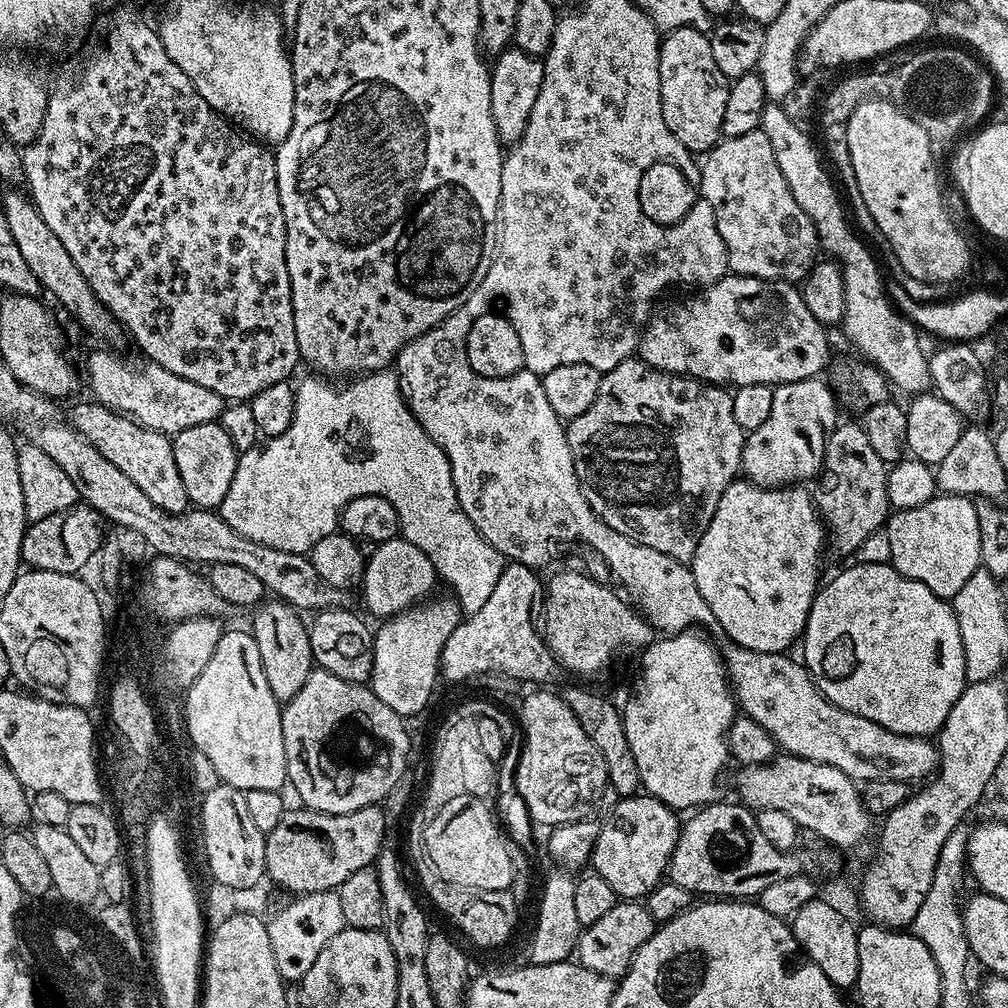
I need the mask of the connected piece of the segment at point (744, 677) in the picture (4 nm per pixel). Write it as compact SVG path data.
M731 642L725 645L722 659L739 711L754 718L787 755L834 766L857 782L878 778L923 781L937 771L940 753L931 739L894 734L870 718L834 706L816 689L812 675L799 659L791 660L791 655L782 652L746 650Z

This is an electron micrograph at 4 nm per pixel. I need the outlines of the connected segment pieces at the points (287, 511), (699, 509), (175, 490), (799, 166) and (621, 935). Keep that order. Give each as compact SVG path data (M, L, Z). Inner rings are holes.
M384 370L378 372L370 372L367 374L357 375L355 378L349 379L340 388L340 392L335 388L335 383L325 381L319 375L308 374L301 384L295 385L296 401L294 402L294 418L290 422L290 426L286 431L277 436L265 439L263 442L257 443L255 448L239 453L236 469L234 470L234 482L230 482L230 490L226 490L226 498L221 502L218 509L221 518L234 529L238 534L242 534L246 538L250 538L250 542L258 542L262 546L274 546L274 550L286 550L290 554L308 554L315 544L322 542L322 538L326 538L331 532L337 531L340 523L340 512L346 506L348 500L354 498L362 498L366 494L374 494L386 498L394 506L394 510L398 514L402 525L402 539L410 542L414 546L418 546L418 550L422 550L429 558L434 566L437 577L441 581L444 580L452 587L451 595L459 604L464 614L471 614L482 610L482 605L490 599L490 593L494 590L494 585L498 583L498 578L502 578L502 570L506 563L504 556L498 550L494 550L494 546L490 546L490 542L486 542L486 538L482 538L482 534L478 534L478 530L474 526L474 522L470 522L470 518L466 518L466 514L460 508L460 503L456 497L454 490L454 478L450 474L450 462L445 452L438 446L438 442L434 442L434 438L430 438L426 434L426 430L422 430L422 426L416 427L416 440L408 440L408 456L400 456L400 440L384 440L384 448L368 448L368 456L360 456L360 462L352 464L348 468L348 456L356 450L356 446L360 444L362 436L366 434L366 430L372 426L372 404L374 404L374 396L378 392L378 382L384 378ZM368 480L376 480L376 488L368 488Z
M629 358L618 366L614 366L614 370L601 375L598 394L594 402L590 402L590 406L586 406L582 414L567 421L566 431L570 442L570 454L574 454L574 470L582 486L582 494L586 494L586 502L590 502L594 514L598 514L611 528L618 530L618 534L626 534L637 544L650 546L654 550L662 550L662 554L675 560L691 562L694 558L694 550L698 550L698 542L702 534L706 534L706 526L710 526L710 518L714 518L714 510L718 510L718 498L722 498L726 486L737 479L741 471L740 459L746 433L740 429L738 421L734 419L732 392L719 384L695 380L692 376L678 376L674 372L663 372L645 364L639 358Z
M95 402L80 404L70 412L70 423L76 431L80 432L102 454L102 458L114 462L150 502L154 502L164 512L173 514L186 512L190 507L190 501L186 494L186 486L182 486L182 474L178 474L178 462L174 462L174 450L169 437L162 432L155 432L149 428L143 428L135 420L124 416L121 412L115 412Z
M776 102L765 103L759 131L764 132L766 138L770 138L774 158L778 158L778 170L782 170L782 178L786 178L786 186L790 194L794 194L798 206L802 206L810 222L814 222L820 248L829 252L827 255L838 262L843 272L842 327L844 326L849 342L861 352L857 353L867 363L876 365L884 373L893 389L901 388L904 392L910 392L909 394L927 393L932 388L932 379L928 369L929 353L924 352L923 346L920 345L921 333L911 320L901 315L894 307L886 291L886 281L884 282L879 270L876 269L876 260L872 257L871 250L863 244L865 241L854 231L849 213L846 211L845 201L829 169L824 169L826 164L822 159L821 149L819 147L816 149L812 145L811 138L804 133L805 129L801 125L790 122L790 118L786 118L786 110Z
M634 900L618 902L614 910L609 910L603 918L598 918L598 922L587 925L576 943L574 956L578 963L586 966L586 970L594 970L603 976L623 976L632 965L636 951L653 936L658 927L658 920L642 905L643 903Z

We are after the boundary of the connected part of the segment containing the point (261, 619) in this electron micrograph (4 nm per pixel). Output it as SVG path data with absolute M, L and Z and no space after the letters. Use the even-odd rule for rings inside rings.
M275 598L265 599L251 616L250 631L254 642L258 642L258 654L262 658L262 670L266 674L266 682L270 682L274 698L286 702L294 698L294 694L302 688L314 667L308 624L305 617L295 608Z

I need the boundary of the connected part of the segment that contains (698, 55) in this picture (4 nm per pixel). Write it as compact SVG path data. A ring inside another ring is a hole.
M684 27L669 31L660 41L662 118L666 118L670 134L674 134L674 138L693 154L707 154L720 143L722 114L726 114L730 83L714 63L708 37L708 32Z

